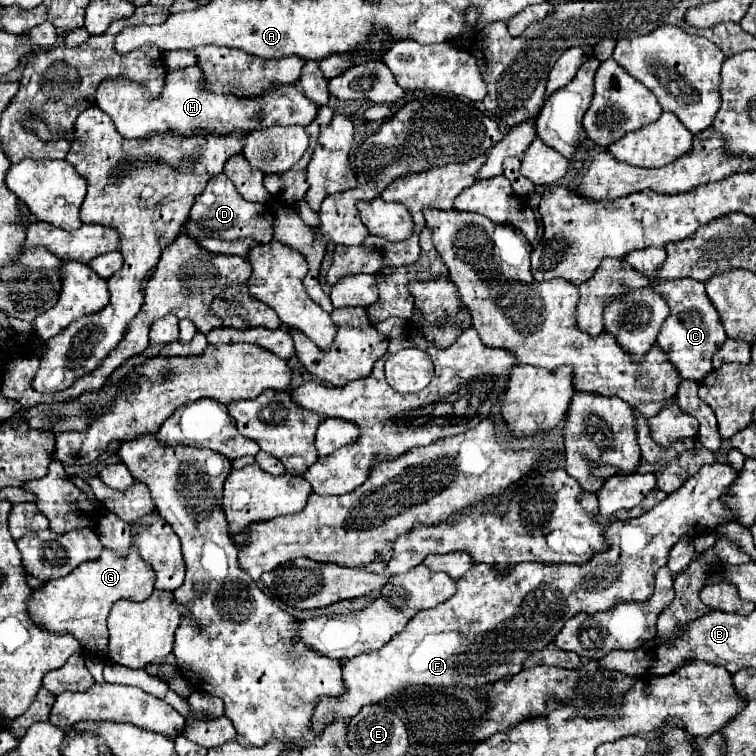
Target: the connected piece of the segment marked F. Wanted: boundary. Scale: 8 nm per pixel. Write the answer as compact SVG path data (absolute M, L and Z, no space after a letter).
M711 463L703 465L699 473L695 473L681 489L667 495L665 501L655 505L651 511L643 513L637 519L615 521L605 529L605 537L611 543L607 553L595 555L587 565L539 565L539 563L523 563L517 565L507 575L497 575L487 565L473 565L459 581L457 593L437 605L435 609L427 609L417 613L407 627L395 635L387 645L379 651L361 653L351 661L345 661L343 681L345 689L337 697L321 697L315 705L313 719L311 719L311 733L321 735L329 723L335 719L351 719L355 717L365 705L383 703L389 697L397 695L399 691L411 685L423 687L485 687L499 679L509 679L523 669L525 659L543 647L547 647L565 621L577 613L597 613L607 611L617 603L625 601L647 601L653 595L653 581L659 567L667 563L667 555L675 541L683 533L695 535L707 531L715 531L717 525L727 521L735 521L733 509L725 505L725 491L733 485L739 471L733 469L729 463Z

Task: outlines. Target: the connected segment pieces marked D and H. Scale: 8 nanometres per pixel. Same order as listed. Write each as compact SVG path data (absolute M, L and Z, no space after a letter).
M225 173L213 175L205 187L205 191L195 199L189 219L183 225L183 231L193 237L215 237L215 239L223 239L223 241L237 241L237 239L255 239L255 241L263 241L269 243L273 237L273 219L275 219L275 211L269 205L261 205L261 203L249 203L245 201L239 191L235 189L233 181L229 181L229 177L225 177Z
M185 67L181 71L173 71L165 79L163 93L159 97L149 97L137 83L125 79L107 79L97 89L97 105L113 119L117 131L127 139L141 139L157 133L177 133L183 137L191 137L197 133L213 133L213 135L231 135L241 131L245 135L265 129L271 125L309 125L319 105L315 101L307 101L305 93L297 89L297 85L277 85L265 89L261 97L237 97L227 93L211 93L205 89L205 79L201 69Z

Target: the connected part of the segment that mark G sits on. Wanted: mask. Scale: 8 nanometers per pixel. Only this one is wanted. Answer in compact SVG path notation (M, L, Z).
M137 545L129 547L125 557L117 557L111 549L103 549L97 561L81 563L73 573L53 579L45 583L41 589L33 591L33 599L29 601L29 615L35 623L45 625L49 631L71 633L83 645L85 653L105 653L107 645L107 615L115 601L145 601L155 585L153 567L147 561L141 561L137 553Z

